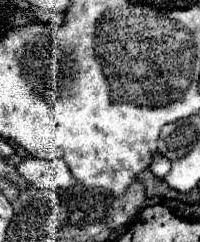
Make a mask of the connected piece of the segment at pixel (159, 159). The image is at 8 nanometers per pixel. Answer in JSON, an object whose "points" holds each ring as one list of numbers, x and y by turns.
{"points":[[156,155,154,157,154,161,152,161,152,165,150,165,150,171,156,175,156,177,166,177,166,173,170,171,170,161,166,161,166,157,162,157,162,155]]}

